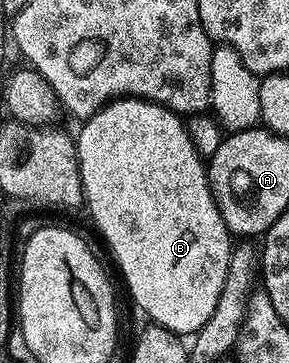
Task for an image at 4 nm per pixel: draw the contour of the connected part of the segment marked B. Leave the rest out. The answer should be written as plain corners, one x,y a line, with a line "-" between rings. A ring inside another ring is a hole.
127,97
111,101
100,112
93,113
83,125
86,126
76,133
76,144
84,205
85,208
90,208
90,217
94,220
95,227
102,232
107,247
114,252
114,261
118,264
123,279
126,280
126,289
130,292
131,299
150,316
149,320
153,324
179,335
187,335
186,333
197,335
204,327
204,323
208,323
208,319
212,319
212,311
216,311
220,291
224,291
224,279
228,275
228,263
232,252
232,244
230,245
232,236
214,202
207,177
207,166
204,164
203,158
199,157
192,147
192,139
188,139
185,120
179,114
165,109
154,101

